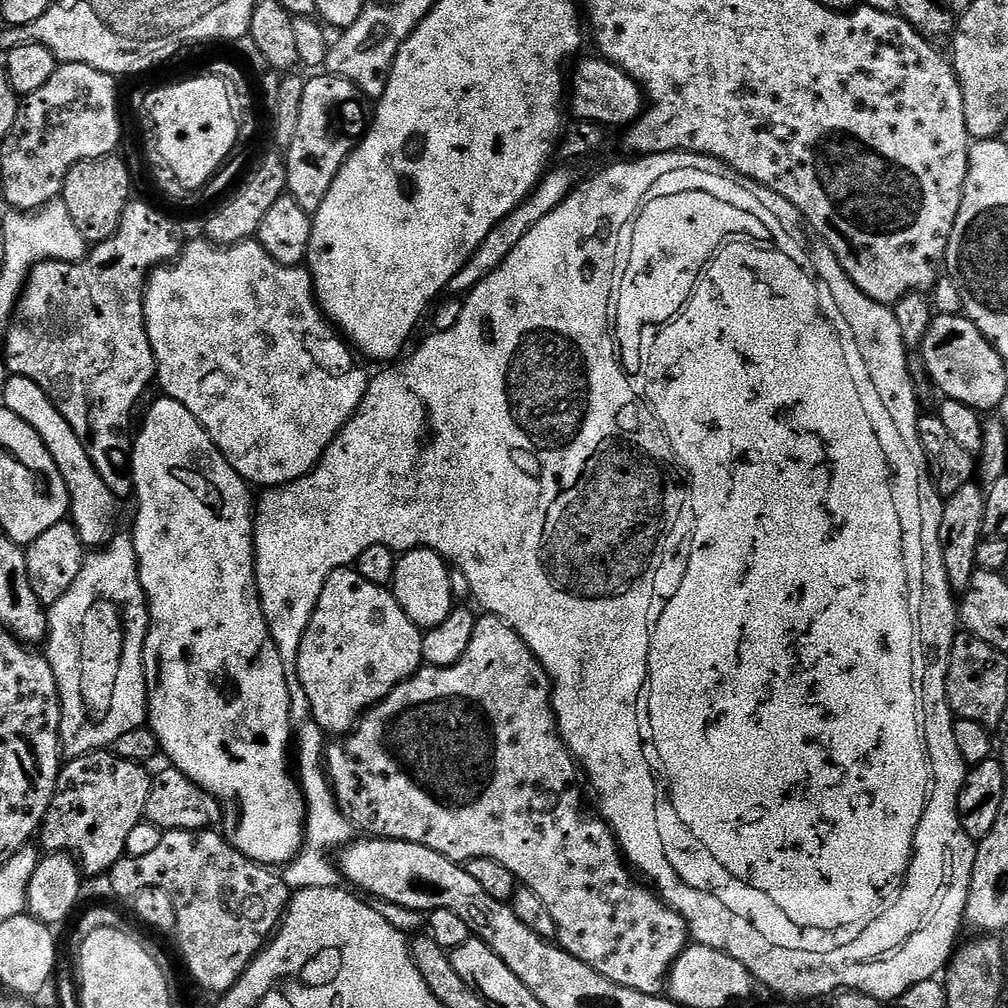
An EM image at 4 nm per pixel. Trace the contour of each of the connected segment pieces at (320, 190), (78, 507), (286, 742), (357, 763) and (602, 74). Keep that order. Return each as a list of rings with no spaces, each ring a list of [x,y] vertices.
[[[316,74],[309,84],[303,85],[304,93],[300,99],[300,112],[298,113],[298,126],[294,130],[292,145],[286,150],[286,163],[288,165],[288,191],[287,195],[302,206],[310,214],[314,214],[322,206],[338,170],[348,160],[349,154],[356,149],[357,144],[364,138],[364,133],[370,127],[370,112],[364,109],[366,97],[350,82],[341,76],[331,74]]]
[[[9,375],[6,383],[2,385],[2,392],[4,392],[3,407],[18,414],[18,418],[22,418],[26,426],[33,428],[38,438],[42,438],[46,450],[50,450],[50,458],[54,458],[54,466],[58,466],[66,482],[70,501],[70,522],[78,530],[85,549],[103,548],[114,535],[112,527],[116,524],[118,498],[112,493],[110,486],[102,482],[102,474],[98,474],[94,462],[90,462],[90,454],[86,454],[86,446],[82,446],[82,438],[74,434],[70,422],[62,418],[62,414],[42,390],[42,386],[38,386],[38,382],[25,376]]]
[[[167,398],[159,399],[149,406],[148,413],[144,416],[144,425],[141,428],[139,425],[132,446],[132,487],[134,489],[134,501],[136,500],[136,525],[130,529],[130,535],[134,542],[136,557],[138,558],[138,578],[142,582],[142,590],[144,591],[145,598],[148,600],[148,637],[144,643],[144,677],[148,683],[148,718],[146,724],[152,733],[156,735],[156,740],[160,744],[160,752],[163,755],[168,755],[167,763],[171,767],[177,768],[182,774],[186,774],[186,778],[190,778],[190,782],[194,782],[199,788],[206,790],[220,803],[222,825],[224,824],[222,832],[223,835],[228,837],[228,841],[242,854],[246,854],[246,858],[257,860],[257,862],[265,866],[283,866],[289,860],[294,859],[300,853],[302,845],[304,845],[304,796],[300,793],[297,777],[290,767],[290,745],[293,743],[294,733],[292,730],[292,711],[290,710],[290,690],[286,690],[286,678],[288,677],[289,669],[286,667],[282,654],[278,654],[278,646],[274,646],[274,638],[268,629],[268,623],[260,605],[258,586],[256,585],[256,544],[252,540],[252,533],[254,531],[254,492],[252,496],[251,490],[253,491],[253,489],[250,487],[249,481],[243,480],[232,469],[230,462],[226,462],[226,458],[220,453],[218,446],[214,446],[210,434],[206,434],[206,430],[198,422],[198,418],[194,418],[194,414],[190,414],[190,410],[186,410],[186,406],[182,406],[182,402]]]
[[[491,614],[481,615],[474,626],[474,638],[470,638],[470,646],[466,646],[466,654],[462,654],[458,662],[445,668],[421,667],[410,679],[403,680],[385,700],[380,700],[368,709],[356,721],[351,732],[333,740],[336,741],[333,744],[331,741],[326,748],[328,780],[332,783],[338,806],[359,831],[360,828],[364,831],[361,833],[386,840],[414,842],[457,862],[467,862],[474,858],[494,858],[494,862],[502,862],[502,866],[506,866],[506,870],[510,870],[510,874],[517,877],[523,887],[534,890],[534,894],[542,898],[546,910],[550,910],[554,918],[556,940],[561,948],[578,958],[578,962],[586,962],[586,966],[602,974],[602,978],[618,982],[618,986],[626,986],[651,996],[661,995],[665,991],[672,964],[690,943],[686,922],[651,887],[637,879],[606,821],[601,820],[599,815],[592,813],[591,816],[584,809],[584,796],[580,793],[582,772],[576,757],[560,737],[556,716],[552,713],[552,682],[536,655],[506,621]]]
[[[603,58],[595,59],[577,59],[576,69],[570,72],[570,104],[572,100],[573,112],[571,115],[577,120],[592,120],[605,126],[632,124],[645,110],[644,89],[639,82],[630,79],[617,64],[611,64]]]

